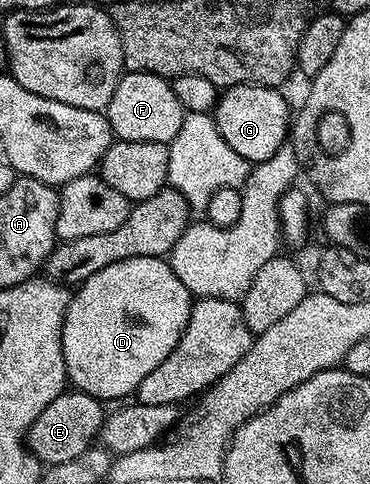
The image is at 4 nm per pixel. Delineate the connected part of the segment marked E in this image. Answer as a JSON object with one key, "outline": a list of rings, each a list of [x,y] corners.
{"outline":[[[64,390],[63,394],[49,401],[45,413],[41,413],[37,421],[33,421],[33,425],[27,431],[25,442],[31,448],[31,452],[38,457],[39,462],[44,465],[72,463],[98,440],[105,418],[103,407],[104,404],[100,400],[85,394],[84,391]]]}

